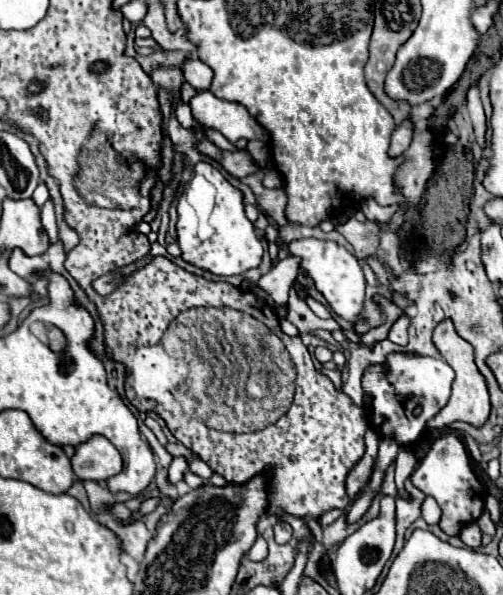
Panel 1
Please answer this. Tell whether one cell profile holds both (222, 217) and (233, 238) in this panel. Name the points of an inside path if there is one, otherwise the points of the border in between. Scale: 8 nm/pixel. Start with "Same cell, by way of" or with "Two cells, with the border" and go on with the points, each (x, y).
Same cell, by way of (223, 228)

